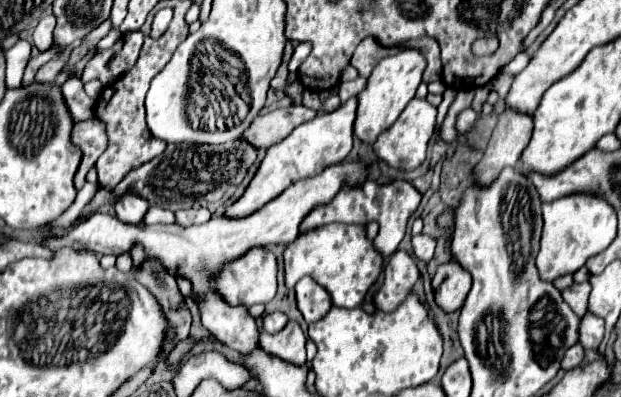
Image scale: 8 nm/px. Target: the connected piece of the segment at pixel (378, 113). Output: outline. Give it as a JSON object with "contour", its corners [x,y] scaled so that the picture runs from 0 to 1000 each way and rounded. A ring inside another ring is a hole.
{"contour":[[[670,121],[647,126],[634,141],[612,151],[602,166],[589,222],[576,237],[576,292],[573,292],[573,307],[570,307],[570,338],[583,358],[602,363],[609,338],[618,332],[622,322],[628,322],[638,307],[638,297],[654,272],[654,262],[667,247],[670,222],[680,207],[683,171],[686,171],[686,146],[683,146],[680,126],[670,126]]]}

